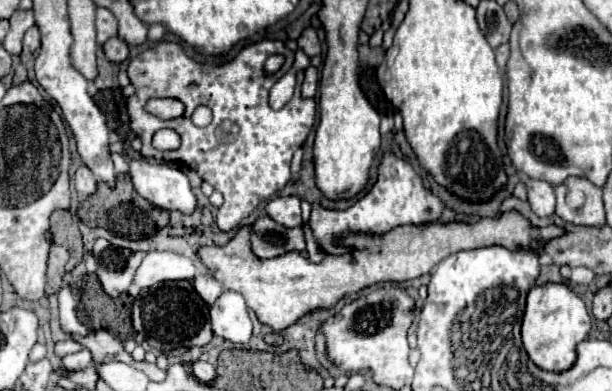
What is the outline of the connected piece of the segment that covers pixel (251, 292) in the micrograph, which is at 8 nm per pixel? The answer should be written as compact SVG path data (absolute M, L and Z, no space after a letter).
M508 210L500 216L494 218L480 218L474 224L466 224L466 222L448 222L448 224L410 224L410 226L398 226L392 232L384 234L384 236L362 236L362 234L354 234L354 236L346 236L344 244L346 246L356 246L354 252L350 254L342 254L342 256L330 256L326 254L324 260L320 264L308 262L306 258L302 258L298 252L288 252L282 254L278 258L270 258L270 260L260 260L252 254L250 250L250 226L240 226L234 234L234 238L226 244L226 246L216 246L216 248L200 248L198 254L202 258L202 262L212 270L214 278L218 282L224 284L224 288L234 290L238 294L244 296L246 306L250 310L254 310L254 314L258 316L258 320L270 328L274 328L276 332L282 332L284 328L296 324L304 314L318 310L318 308L334 308L344 296L360 292L372 284L380 284L380 282L406 282L406 280L414 280L420 278L422 274L428 274L442 258L458 252L458 250L472 250L472 248L482 248L482 246L504 246L508 250L542 250L550 240L558 238L564 234L564 228L558 226L546 226L546 228L536 228L530 224L528 218L524 218L520 212L516 210Z

